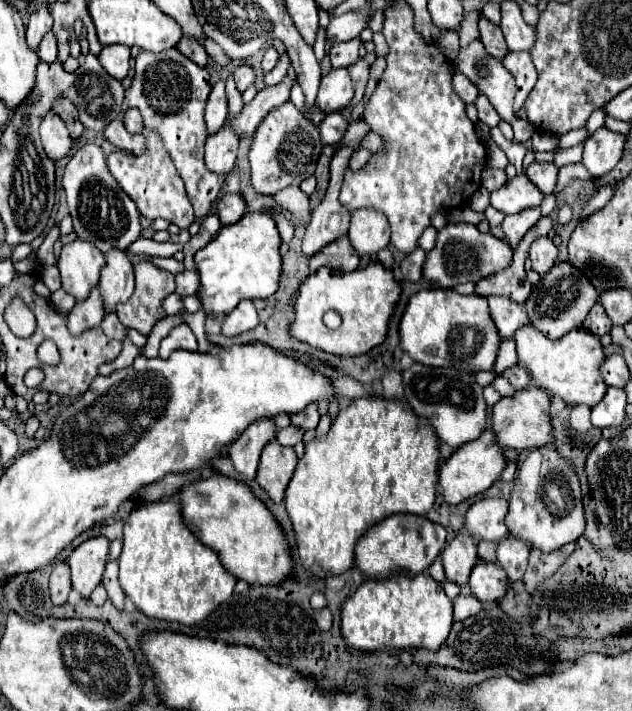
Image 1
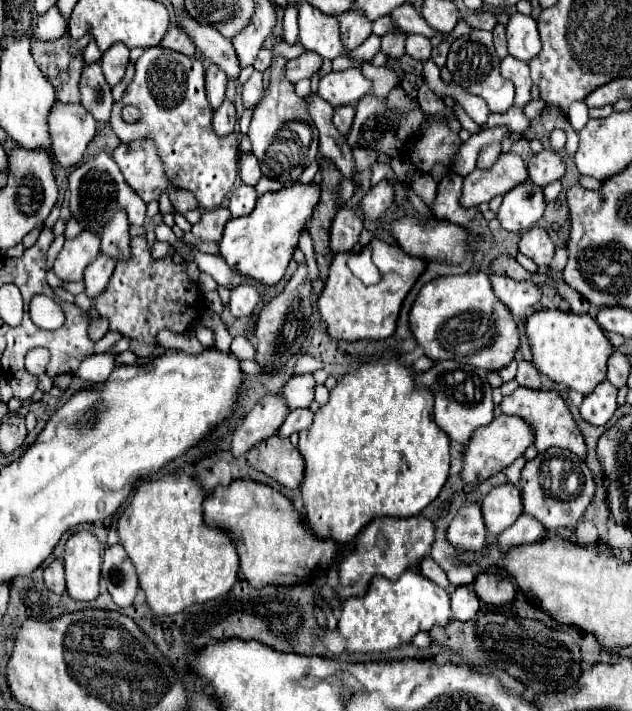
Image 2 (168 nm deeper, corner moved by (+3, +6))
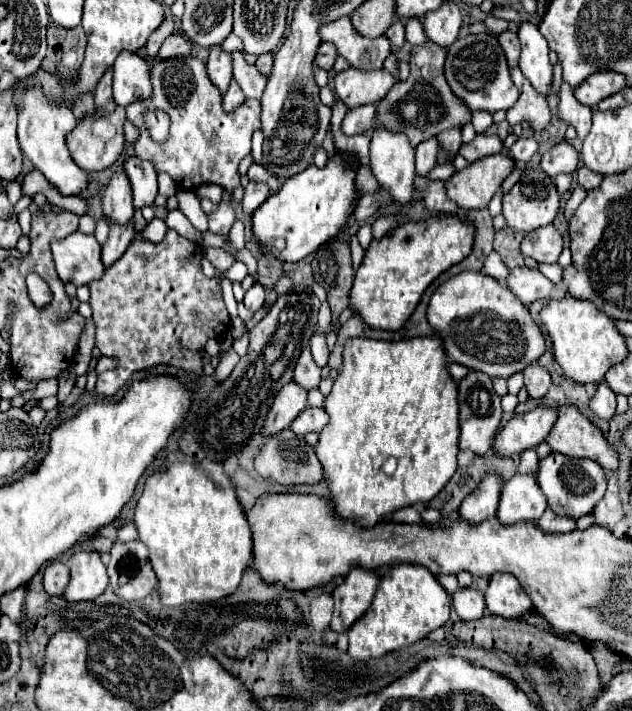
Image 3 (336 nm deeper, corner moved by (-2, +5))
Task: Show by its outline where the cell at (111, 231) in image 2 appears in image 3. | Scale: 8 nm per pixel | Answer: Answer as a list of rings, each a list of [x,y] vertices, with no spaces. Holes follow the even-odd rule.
[[[119,173],[109,181],[109,185],[105,189],[103,215],[109,221],[125,227],[133,221],[133,213],[135,213],[135,207],[133,207],[129,179],[125,179],[125,175]]]

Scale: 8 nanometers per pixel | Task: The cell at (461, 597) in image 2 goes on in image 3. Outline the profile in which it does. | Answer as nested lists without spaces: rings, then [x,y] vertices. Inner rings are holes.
[[[471,587],[467,589],[457,589],[453,593],[453,609],[461,617],[461,621],[477,621],[485,615],[485,599],[483,593],[473,591]]]

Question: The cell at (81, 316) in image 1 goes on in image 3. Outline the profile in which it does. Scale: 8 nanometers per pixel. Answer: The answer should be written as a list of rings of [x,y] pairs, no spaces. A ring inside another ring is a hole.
[[[109,223],[109,225],[111,225],[111,235],[101,251],[103,267],[111,267],[125,253],[125,249],[133,239],[133,223],[129,223],[129,227],[117,227],[115,223]]]

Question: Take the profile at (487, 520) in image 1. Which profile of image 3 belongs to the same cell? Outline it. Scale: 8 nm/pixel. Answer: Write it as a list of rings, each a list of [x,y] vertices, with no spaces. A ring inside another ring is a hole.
[[[517,473],[501,489],[497,519],[501,525],[515,525],[539,519],[545,509],[547,503],[537,487],[535,475]]]

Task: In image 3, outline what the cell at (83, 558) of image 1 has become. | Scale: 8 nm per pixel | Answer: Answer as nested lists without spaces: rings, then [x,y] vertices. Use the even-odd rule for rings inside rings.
[[[77,551],[71,557],[71,581],[65,589],[69,601],[97,599],[109,585],[107,569],[97,551]]]

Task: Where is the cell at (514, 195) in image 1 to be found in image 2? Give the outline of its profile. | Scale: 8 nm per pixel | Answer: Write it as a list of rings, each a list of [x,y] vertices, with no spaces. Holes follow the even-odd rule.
[[[502,152],[496,166],[488,170],[476,168],[464,176],[460,206],[476,208],[482,202],[490,202],[490,198],[502,196],[512,190],[512,186],[522,184],[524,178],[528,180],[528,170],[522,158],[516,152]]]

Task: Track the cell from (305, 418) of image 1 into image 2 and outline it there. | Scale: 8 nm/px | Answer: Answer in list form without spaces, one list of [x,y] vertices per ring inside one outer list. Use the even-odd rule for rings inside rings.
[[[294,374],[286,386],[284,386],[284,396],[288,400],[288,408],[308,408],[314,400],[314,376],[312,374]]]

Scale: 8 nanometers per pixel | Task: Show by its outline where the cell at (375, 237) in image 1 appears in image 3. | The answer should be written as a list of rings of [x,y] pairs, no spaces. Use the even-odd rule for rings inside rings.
[[[387,129],[373,133],[371,171],[379,181],[379,187],[389,191],[397,203],[407,205],[409,199],[415,199],[415,149],[405,135],[389,133]]]

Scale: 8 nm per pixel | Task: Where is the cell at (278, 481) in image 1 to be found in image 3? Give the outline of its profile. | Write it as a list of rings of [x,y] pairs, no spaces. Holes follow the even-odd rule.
[[[289,429],[273,435],[271,439],[267,439],[267,443],[263,445],[263,449],[259,451],[259,455],[255,457],[255,469],[259,475],[269,477],[273,481],[277,481],[279,485],[313,485],[319,483],[323,479],[323,471],[321,471],[321,463],[315,455],[315,449],[309,447],[303,439],[295,437]]]

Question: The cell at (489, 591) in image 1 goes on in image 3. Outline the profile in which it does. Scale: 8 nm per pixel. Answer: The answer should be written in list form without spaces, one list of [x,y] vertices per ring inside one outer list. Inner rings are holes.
[[[495,573],[489,579],[485,603],[493,615],[501,615],[507,619],[517,619],[533,609],[531,599],[519,587],[517,579],[507,573]]]

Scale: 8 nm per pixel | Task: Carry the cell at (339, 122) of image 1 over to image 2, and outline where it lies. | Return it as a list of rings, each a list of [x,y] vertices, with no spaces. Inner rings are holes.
[[[340,106],[336,108],[334,112],[334,126],[338,128],[340,134],[348,134],[348,130],[352,128],[352,118],[356,114],[356,108],[354,106]]]

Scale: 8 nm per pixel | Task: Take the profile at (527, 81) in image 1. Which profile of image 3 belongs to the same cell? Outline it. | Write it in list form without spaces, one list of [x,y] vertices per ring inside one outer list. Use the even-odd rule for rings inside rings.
[[[513,67],[511,71],[511,79],[515,83],[515,87],[519,89],[519,99],[517,103],[511,107],[511,111],[507,111],[507,121],[509,125],[521,125],[521,123],[529,123],[533,133],[541,133],[547,129],[549,121],[551,121],[551,111],[547,107],[547,99],[541,99],[545,95],[541,95],[531,83],[529,79],[521,73],[519,67]]]

